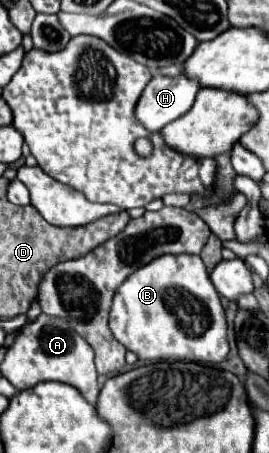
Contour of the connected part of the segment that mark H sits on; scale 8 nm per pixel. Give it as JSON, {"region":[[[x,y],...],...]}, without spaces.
{"region":[[[183,74],[175,78],[153,76],[135,106],[135,118],[139,124],[147,126],[147,130],[159,132],[193,106],[197,90],[197,80]]]}

